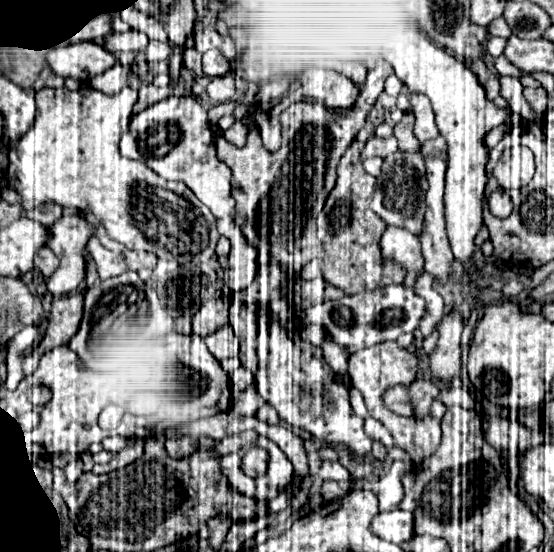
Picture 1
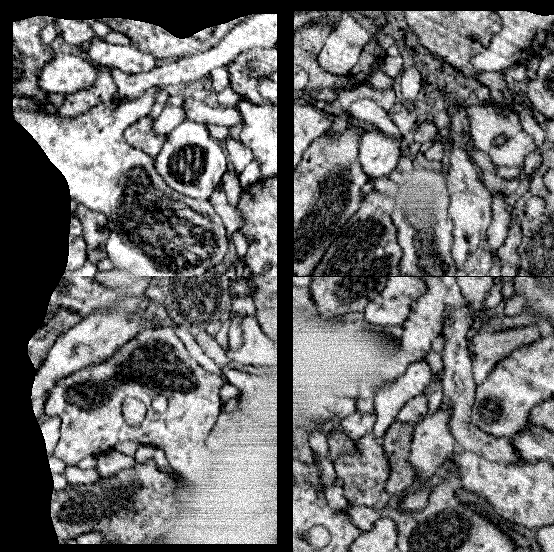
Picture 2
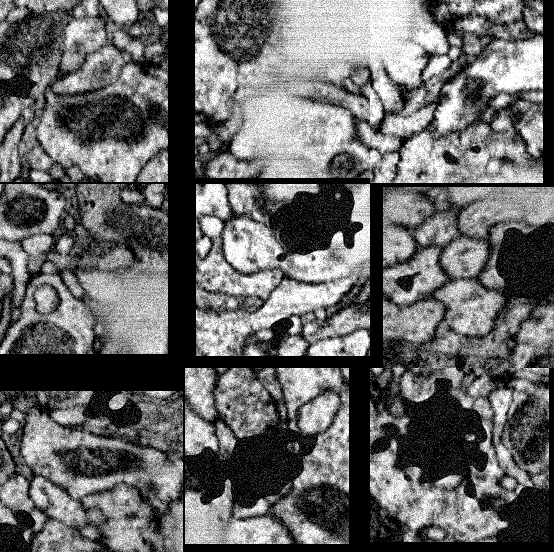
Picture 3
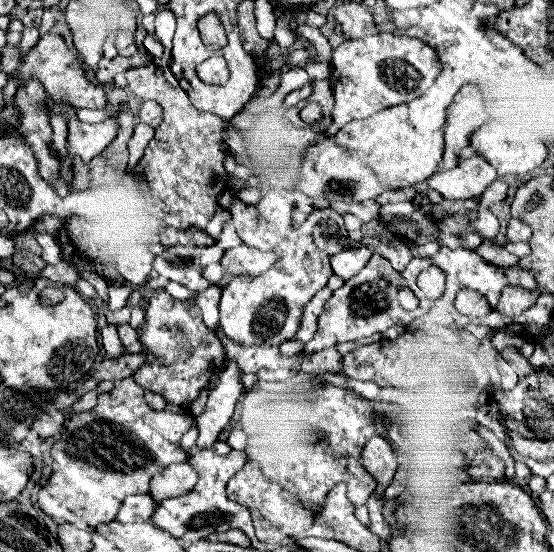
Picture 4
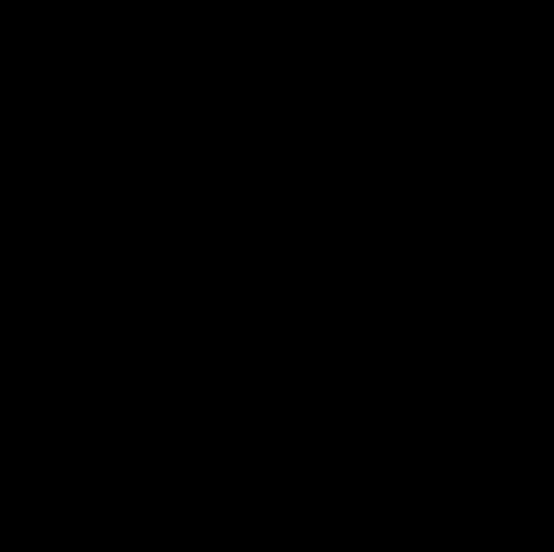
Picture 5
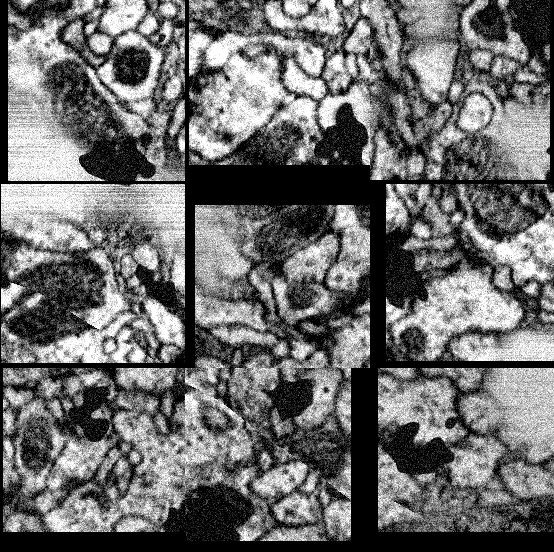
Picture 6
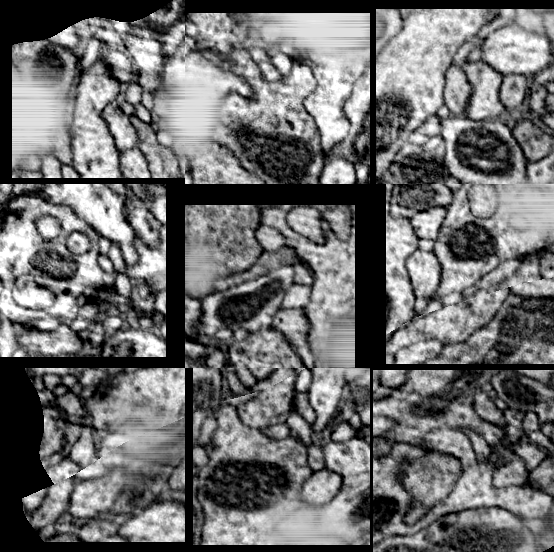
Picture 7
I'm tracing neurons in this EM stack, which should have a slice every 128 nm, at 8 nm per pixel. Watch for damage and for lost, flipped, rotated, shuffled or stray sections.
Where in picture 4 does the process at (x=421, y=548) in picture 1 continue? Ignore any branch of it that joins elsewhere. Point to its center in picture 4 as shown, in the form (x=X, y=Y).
(x=139, y=509)

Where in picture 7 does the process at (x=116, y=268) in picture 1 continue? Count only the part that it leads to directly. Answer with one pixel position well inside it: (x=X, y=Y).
(x=458, y=90)

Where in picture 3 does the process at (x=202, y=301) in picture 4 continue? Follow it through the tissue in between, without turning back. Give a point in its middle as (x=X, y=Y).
(x=130, y=529)

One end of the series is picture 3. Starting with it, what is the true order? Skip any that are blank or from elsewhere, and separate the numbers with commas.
3, 6, 2, 1, 7, 4

